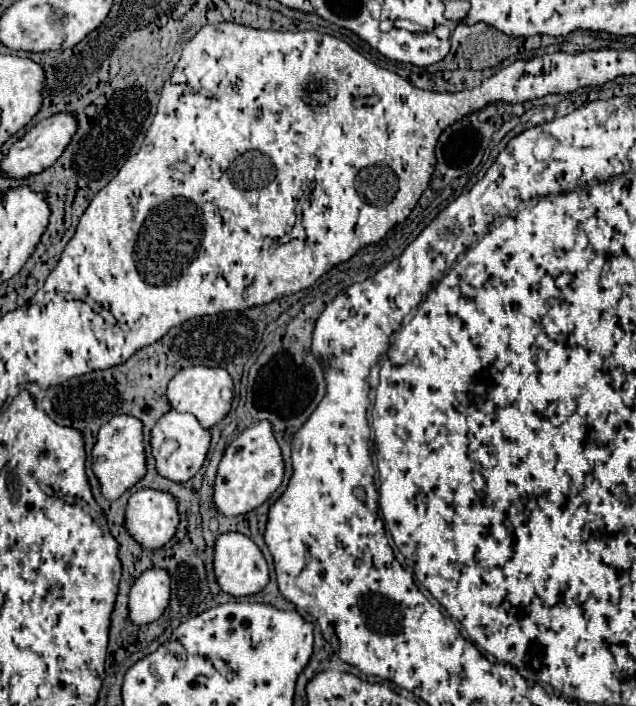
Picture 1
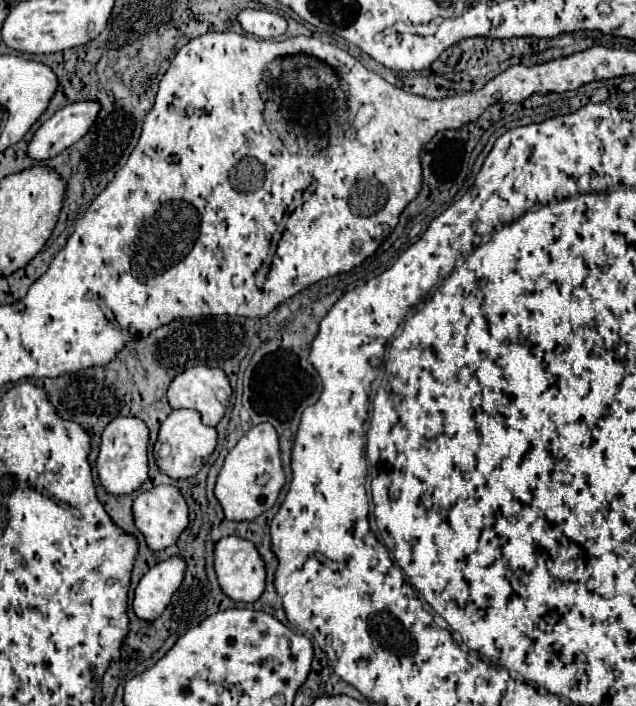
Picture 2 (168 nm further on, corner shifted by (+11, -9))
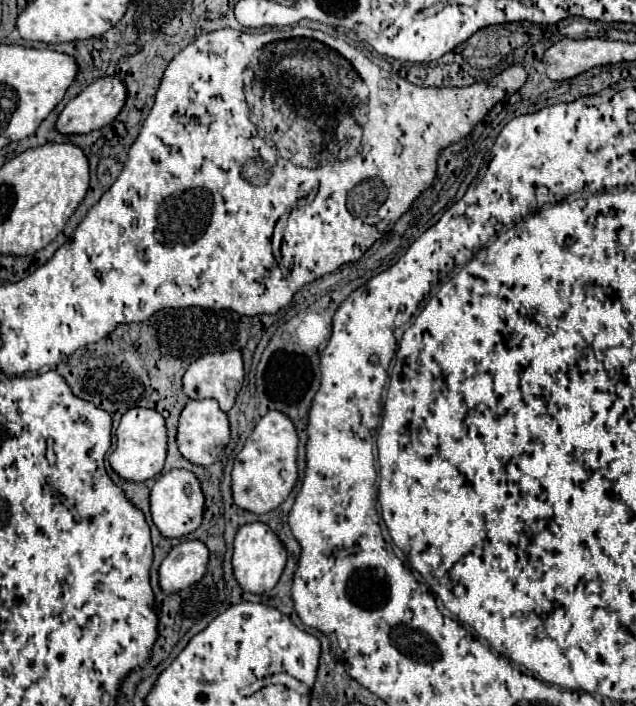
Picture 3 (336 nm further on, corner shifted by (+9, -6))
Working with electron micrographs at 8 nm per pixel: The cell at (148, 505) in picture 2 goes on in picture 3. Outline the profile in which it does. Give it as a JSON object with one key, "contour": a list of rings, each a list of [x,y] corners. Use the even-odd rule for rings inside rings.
{"contour":[[[169,470],[167,474],[161,474],[151,490],[153,522],[167,538],[181,538],[195,532],[203,520],[203,508],[205,508],[205,496],[201,492],[201,484],[197,476],[189,470]]]}

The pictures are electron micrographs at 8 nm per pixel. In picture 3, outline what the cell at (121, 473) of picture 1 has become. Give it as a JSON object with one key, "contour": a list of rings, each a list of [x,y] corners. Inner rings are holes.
{"contour":[[[131,408],[123,414],[117,428],[117,446],[109,456],[111,468],[125,480],[145,482],[155,478],[165,464],[167,456],[167,424],[165,418],[151,408]]]}

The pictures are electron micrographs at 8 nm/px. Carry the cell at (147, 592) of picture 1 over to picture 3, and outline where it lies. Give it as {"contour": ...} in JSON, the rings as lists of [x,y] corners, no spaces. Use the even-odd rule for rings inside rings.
{"contour":[[[185,540],[177,544],[159,568],[159,584],[171,594],[199,582],[207,572],[209,550],[201,540]]]}

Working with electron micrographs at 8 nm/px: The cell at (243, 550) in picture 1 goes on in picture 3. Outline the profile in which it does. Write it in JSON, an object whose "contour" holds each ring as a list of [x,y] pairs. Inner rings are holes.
{"contour":[[[253,522],[239,528],[235,536],[235,550],[233,550],[233,574],[245,592],[251,594],[269,592],[279,582],[285,562],[287,562],[287,550],[279,540],[279,536],[267,524]]]}

